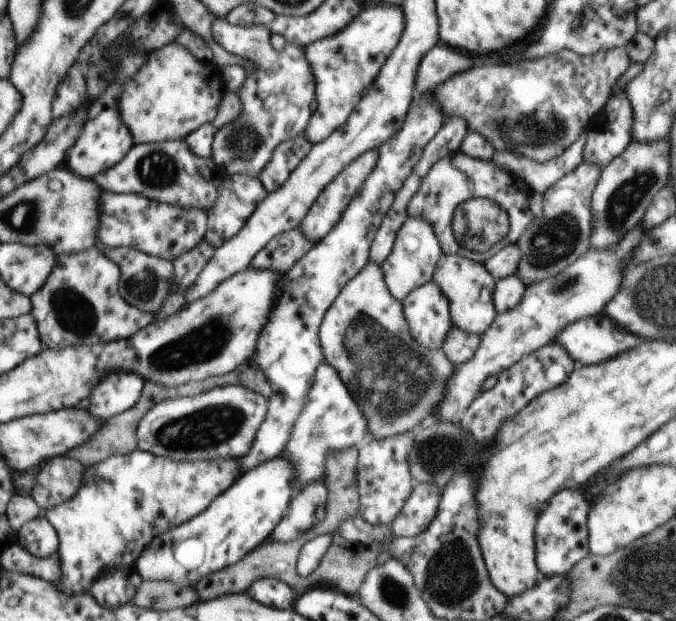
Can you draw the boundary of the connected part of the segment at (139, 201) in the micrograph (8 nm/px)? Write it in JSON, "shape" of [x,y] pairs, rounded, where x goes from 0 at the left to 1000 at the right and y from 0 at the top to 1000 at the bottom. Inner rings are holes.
{"shape":[[[154,308],[146,319],[149,366],[146,390],[166,401],[182,398],[216,404],[251,420],[290,401],[303,385],[309,367],[308,340],[272,337],[223,322],[203,311]]]}

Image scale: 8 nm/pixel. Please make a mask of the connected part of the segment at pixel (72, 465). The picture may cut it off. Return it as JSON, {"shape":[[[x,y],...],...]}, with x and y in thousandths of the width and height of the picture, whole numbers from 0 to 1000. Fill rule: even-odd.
{"shape":[[[90,733],[62,747],[56,760],[46,799],[68,823],[117,795],[127,754],[115,739]]]}

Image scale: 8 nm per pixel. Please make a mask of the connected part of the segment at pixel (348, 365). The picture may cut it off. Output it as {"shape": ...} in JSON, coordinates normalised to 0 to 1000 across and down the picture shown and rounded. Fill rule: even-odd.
{"shape":[[[547,419],[533,435],[533,441],[527,441],[527,448],[515,454],[515,467],[509,467],[509,473],[503,473],[503,480],[496,483],[497,493],[491,493],[485,502],[475,531],[482,583],[501,599],[504,609],[509,605],[509,618],[518,625],[521,634],[527,634],[527,641],[533,641],[528,649],[546,676],[546,696],[553,699],[553,707],[604,697],[635,681],[642,673],[641,657],[655,636],[655,623],[675,591],[661,580],[652,560],[627,565],[608,544],[607,527],[602,515],[598,515],[595,490],[578,473],[565,428]]]}

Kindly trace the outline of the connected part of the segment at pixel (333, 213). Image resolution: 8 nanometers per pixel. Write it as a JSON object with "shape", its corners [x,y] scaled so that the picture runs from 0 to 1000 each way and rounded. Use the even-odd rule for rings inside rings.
{"shape":[[[550,242],[522,259],[470,319],[460,345],[450,354],[447,370],[464,390],[491,374],[504,343],[512,338],[524,316],[534,306],[540,288],[559,264],[561,242]]]}

